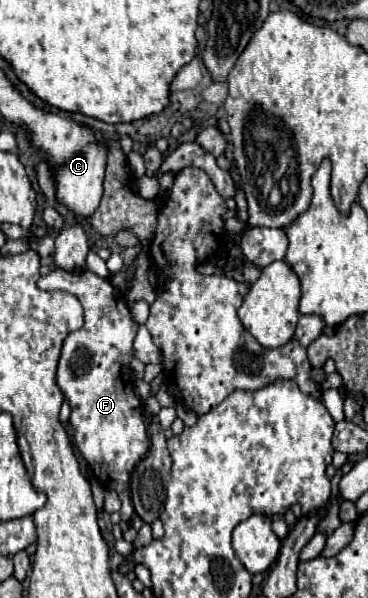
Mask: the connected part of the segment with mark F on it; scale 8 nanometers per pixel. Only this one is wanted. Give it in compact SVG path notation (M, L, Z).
M54 269L50 275L42 277L38 281L40 289L70 289L70 293L74 297L78 297L78 301L84 307L84 327L78 331L72 331L62 347L62 355L60 355L60 363L58 363L58 387L62 389L66 401L72 407L72 415L70 415L70 425L73 428L74 446L94 471L94 475L98 477L98 481L102 483L104 489L114 489L122 501L122 509L120 515L124 521L130 521L134 507L132 507L132 499L130 499L130 473L136 467L136 463L146 455L148 447L150 447L150 439L146 433L146 425L142 419L142 401L136 397L134 393L134 385L132 385L132 377L128 373L128 365L130 359L134 357L132 351L132 341L136 337L138 331L138 323L132 321L132 315L126 307L126 301L122 299L122 295L118 295L114 291L114 287L110 285L108 279L102 279L90 271L80 271L80 273L70 273L64 269Z

